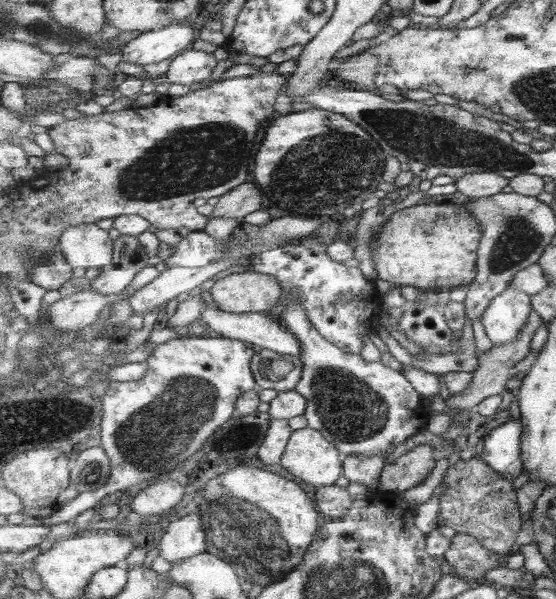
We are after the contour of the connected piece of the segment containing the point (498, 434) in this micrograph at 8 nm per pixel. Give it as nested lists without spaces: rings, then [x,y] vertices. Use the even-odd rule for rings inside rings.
[[[521,418],[509,419],[493,429],[483,444],[481,458],[509,481],[525,471],[521,447],[524,429]]]

